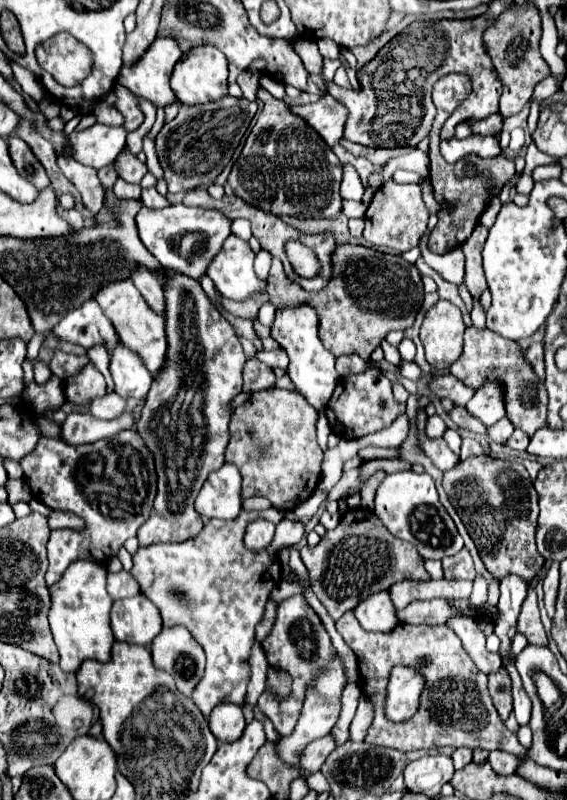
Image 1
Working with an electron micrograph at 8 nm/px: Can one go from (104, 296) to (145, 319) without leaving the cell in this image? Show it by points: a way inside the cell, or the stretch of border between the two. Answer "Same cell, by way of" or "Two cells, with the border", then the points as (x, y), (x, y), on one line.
Same cell, by way of (123, 298)

